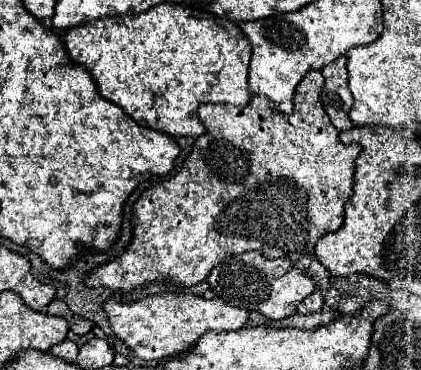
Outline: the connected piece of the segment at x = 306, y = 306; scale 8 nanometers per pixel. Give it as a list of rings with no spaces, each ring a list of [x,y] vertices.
[[[315,289],[309,297],[305,297],[305,299],[297,305],[297,313],[299,313],[299,315],[315,313],[315,311],[321,311],[321,307],[323,307],[323,297],[321,297],[321,293]]]

